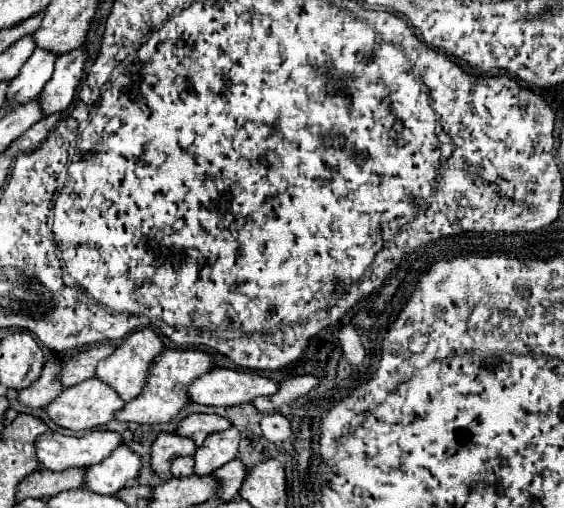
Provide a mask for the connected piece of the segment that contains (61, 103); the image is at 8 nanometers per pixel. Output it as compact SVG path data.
M85 47L73 49L71 53L63 53L63 57L57 59L55 73L39 97L45 115L65 111L71 105L87 61L89 61L89 55Z

